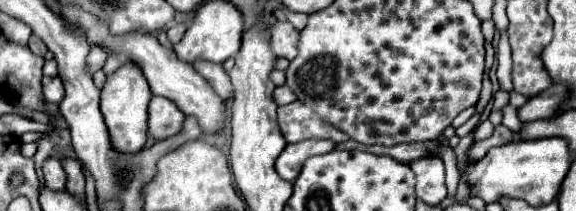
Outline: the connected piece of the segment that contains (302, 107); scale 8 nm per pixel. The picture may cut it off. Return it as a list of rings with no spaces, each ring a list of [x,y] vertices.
[[[293,101],[277,109],[277,123],[281,135],[287,143],[299,143],[305,139],[331,139],[333,143],[343,143],[349,137],[343,135],[337,127],[331,127],[311,107],[301,101]]]

